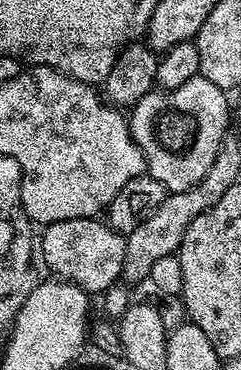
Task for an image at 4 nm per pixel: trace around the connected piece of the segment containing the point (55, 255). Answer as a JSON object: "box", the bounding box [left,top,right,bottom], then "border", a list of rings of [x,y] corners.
{"box":[39,218,125,294],"border":[[[71,218],[44,225],[39,236],[39,256],[45,259],[54,277],[68,280],[90,294],[105,293],[122,279],[125,236],[101,218]]]}

